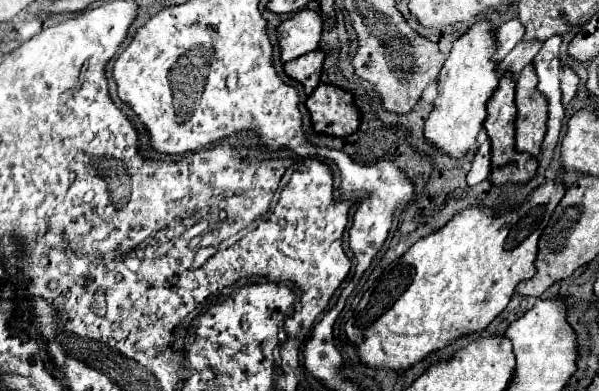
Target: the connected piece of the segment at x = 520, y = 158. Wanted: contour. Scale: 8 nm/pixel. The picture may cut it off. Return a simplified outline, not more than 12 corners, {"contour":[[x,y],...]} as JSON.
{"contour":[[515,80],[487,104],[493,184],[527,182],[537,158],[515,148]]}

